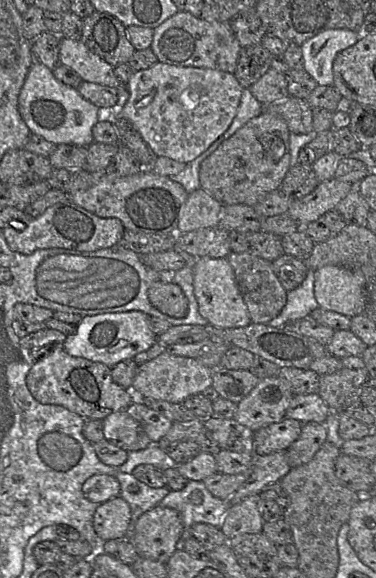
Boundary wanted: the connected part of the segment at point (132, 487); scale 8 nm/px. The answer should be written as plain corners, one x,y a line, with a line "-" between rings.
117,472
116,479
120,483
120,496
131,509
131,519
125,539
132,541
135,525
139,517
158,506
170,490
166,486
151,488
138,481
132,473

